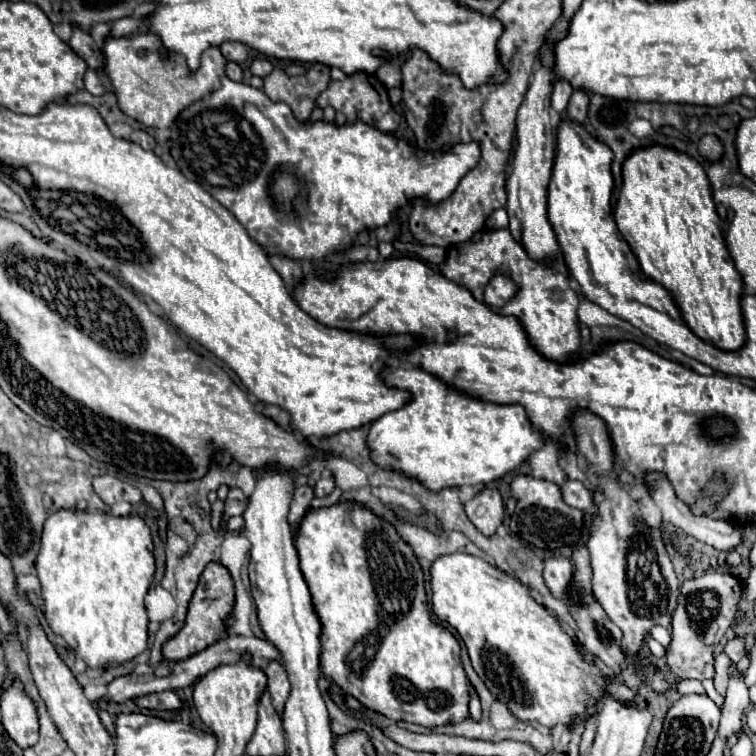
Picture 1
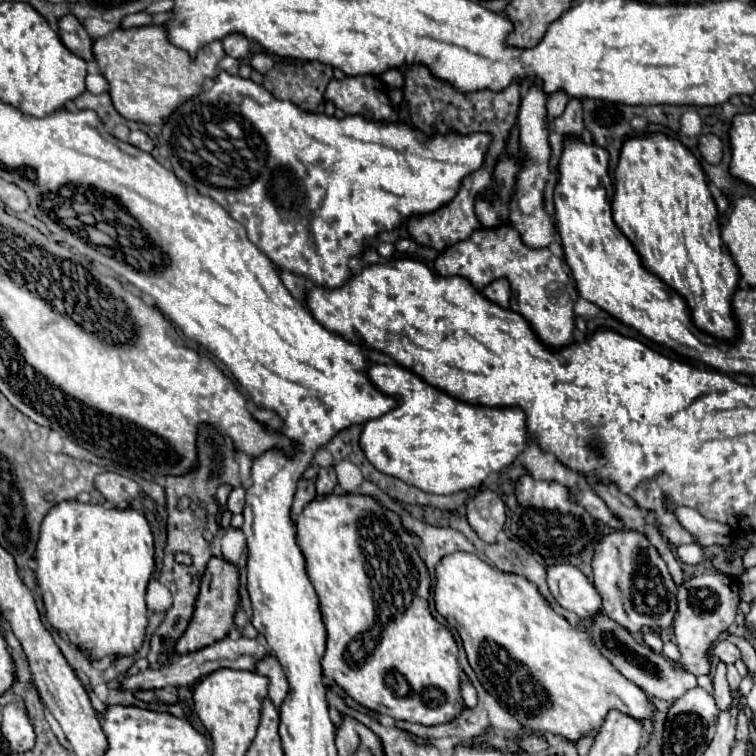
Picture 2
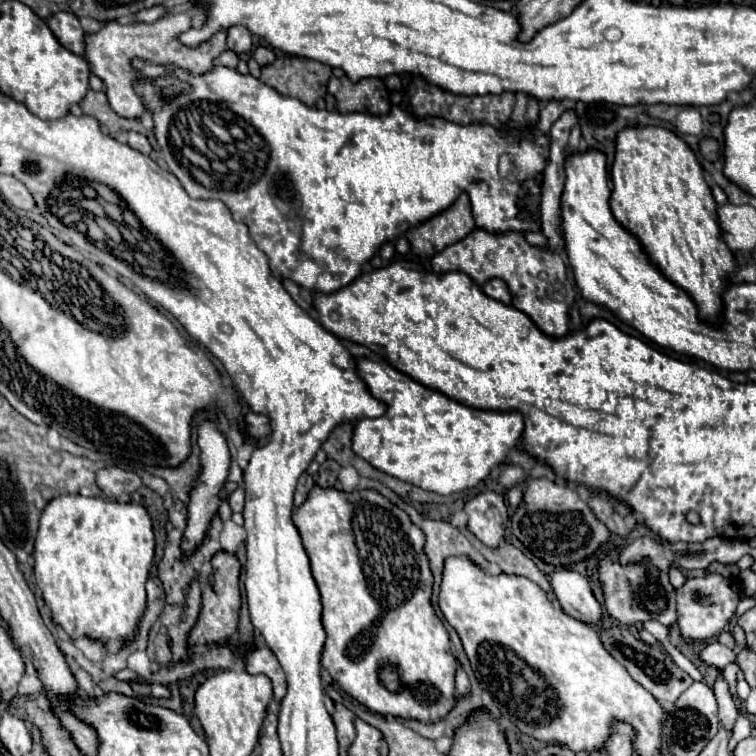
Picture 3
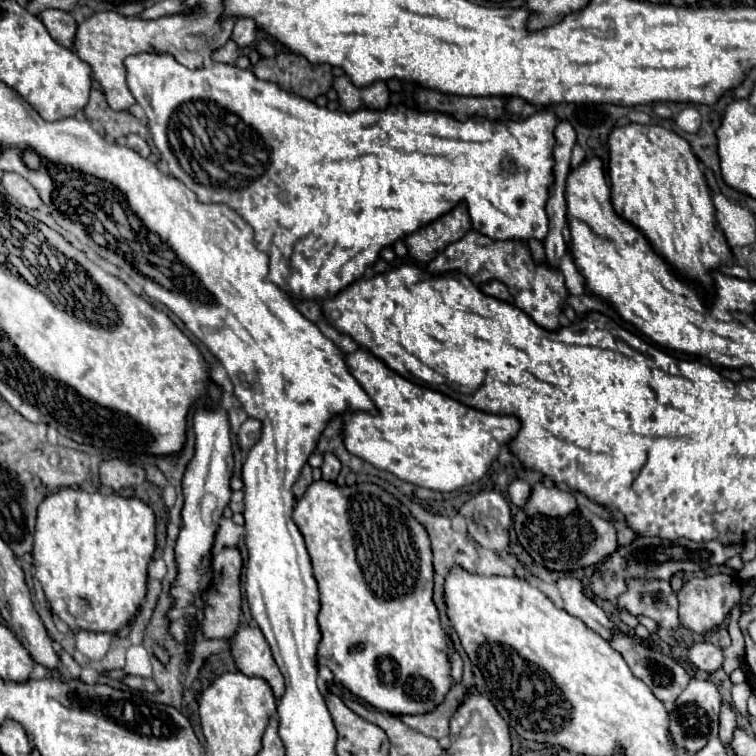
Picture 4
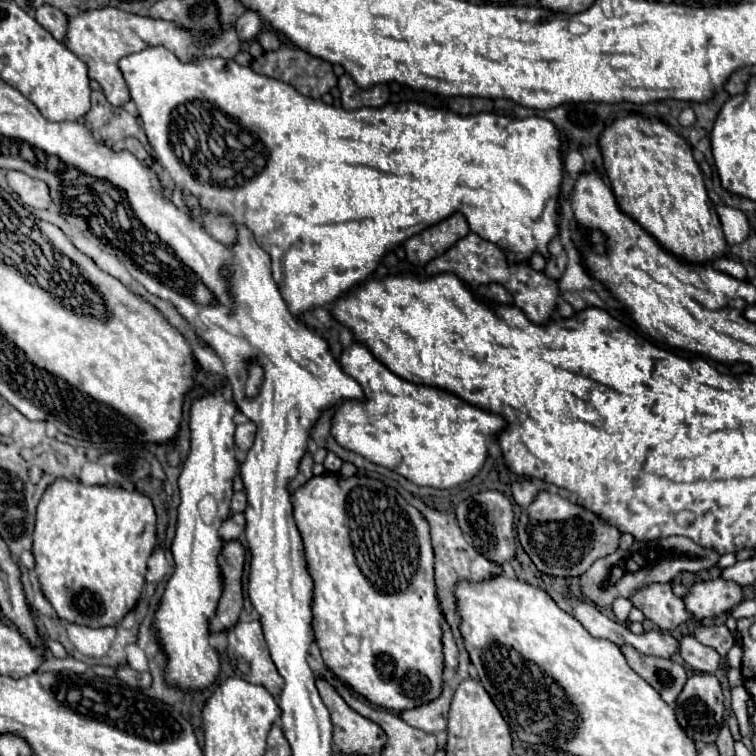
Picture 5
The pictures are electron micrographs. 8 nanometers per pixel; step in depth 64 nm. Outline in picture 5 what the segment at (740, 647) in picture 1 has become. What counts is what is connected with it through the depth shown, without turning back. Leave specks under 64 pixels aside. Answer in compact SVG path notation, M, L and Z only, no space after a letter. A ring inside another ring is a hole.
M690 634L680 640L680 656L684 664L698 672L716 672L716 668L720 666L720 656L712 648L700 644Z

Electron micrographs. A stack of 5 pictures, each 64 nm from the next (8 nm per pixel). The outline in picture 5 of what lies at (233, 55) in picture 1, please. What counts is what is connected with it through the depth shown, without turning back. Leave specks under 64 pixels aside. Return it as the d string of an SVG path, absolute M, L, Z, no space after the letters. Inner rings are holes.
M246 10L246 12L236 20L236 30L238 30L240 40L252 40L252 38L260 32L260 26L262 26L262 18L260 18L260 14L254 12L254 10Z

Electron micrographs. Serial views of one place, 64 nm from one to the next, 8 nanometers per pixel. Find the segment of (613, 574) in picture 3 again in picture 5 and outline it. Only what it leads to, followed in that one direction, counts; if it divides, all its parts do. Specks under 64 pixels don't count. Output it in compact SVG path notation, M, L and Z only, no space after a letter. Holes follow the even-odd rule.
M652 584L638 590L630 600L634 602L634 608L642 610L660 630L674 630L692 618L686 604L672 594L670 584Z

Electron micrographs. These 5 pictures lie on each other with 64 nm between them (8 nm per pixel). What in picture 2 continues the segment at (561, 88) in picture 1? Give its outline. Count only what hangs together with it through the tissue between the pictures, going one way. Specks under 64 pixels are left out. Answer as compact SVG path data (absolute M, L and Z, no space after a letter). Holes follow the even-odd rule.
M556 92L554 96L548 96L548 102L546 102L546 110L548 110L546 118L548 118L548 122L552 122L556 116L560 116L564 112L566 104L568 104L568 96L564 92Z

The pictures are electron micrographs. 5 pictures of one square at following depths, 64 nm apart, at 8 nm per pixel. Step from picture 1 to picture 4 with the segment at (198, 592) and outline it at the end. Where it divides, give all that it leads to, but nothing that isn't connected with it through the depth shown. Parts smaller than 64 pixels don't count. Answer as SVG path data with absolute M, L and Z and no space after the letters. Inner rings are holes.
M236 546L222 548L212 558L214 568L214 589L209 591L205 598L204 620L200 624L200 630L206 638L230 638L240 624L240 612L242 612L242 592L240 592L240 572L242 572L242 556Z

